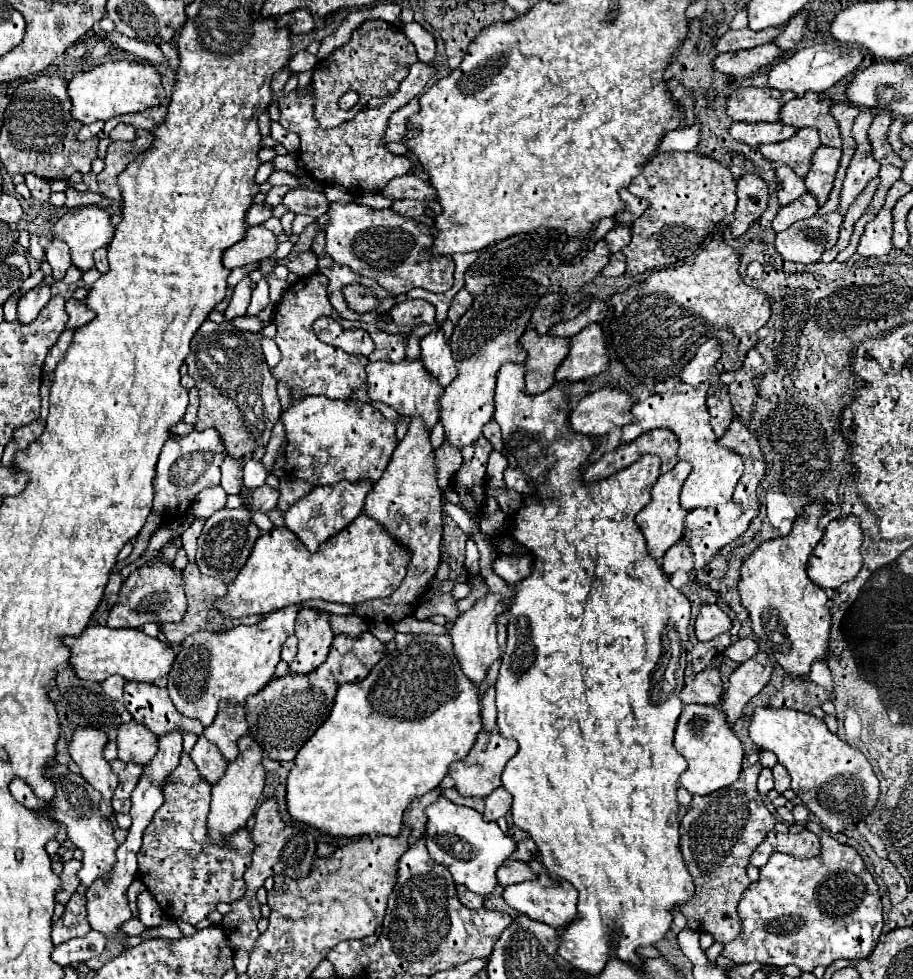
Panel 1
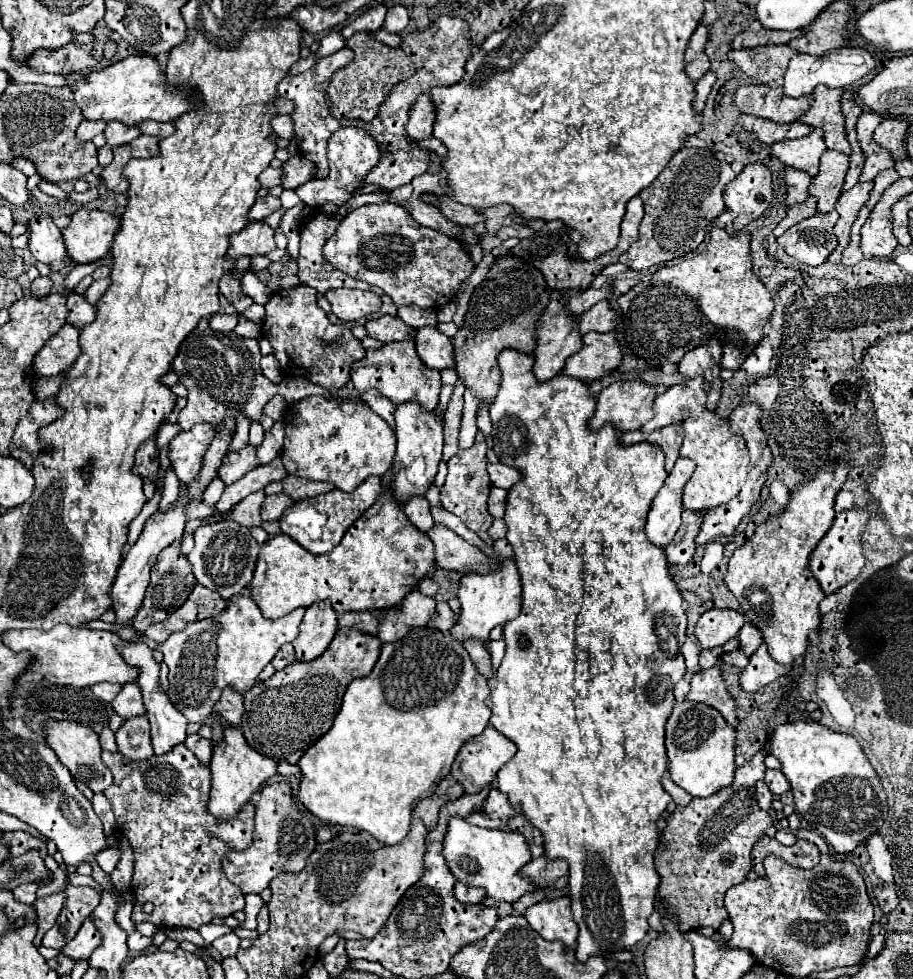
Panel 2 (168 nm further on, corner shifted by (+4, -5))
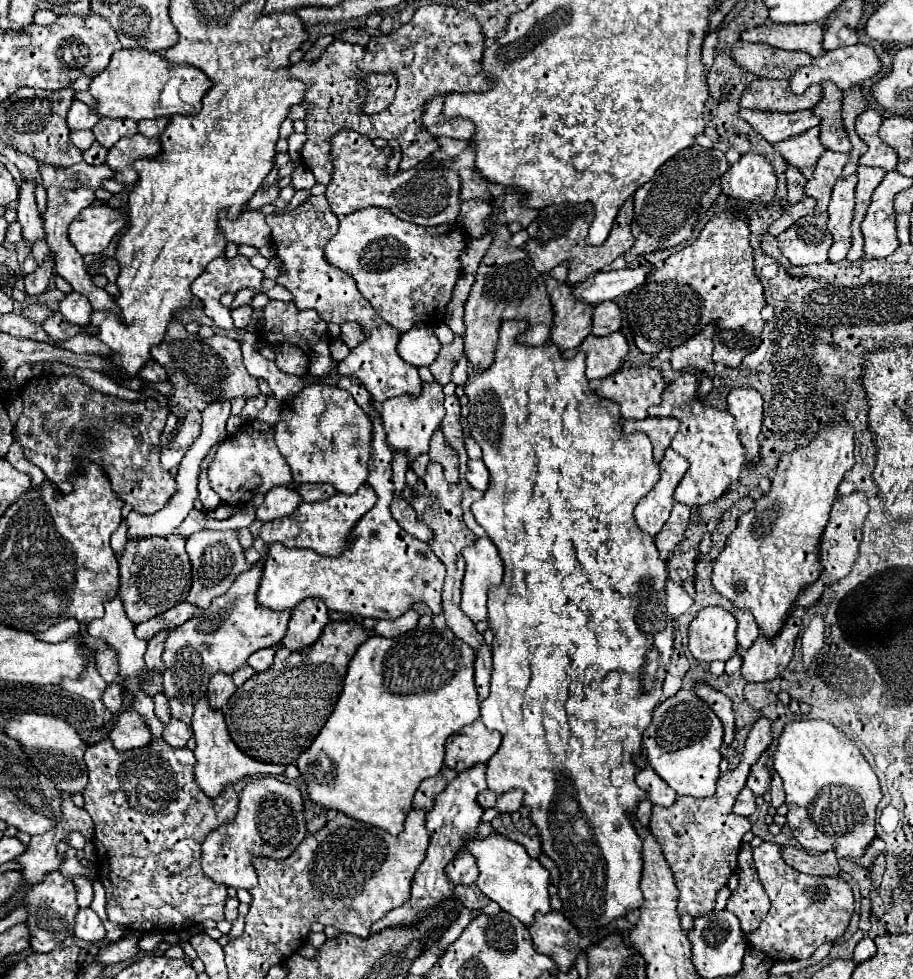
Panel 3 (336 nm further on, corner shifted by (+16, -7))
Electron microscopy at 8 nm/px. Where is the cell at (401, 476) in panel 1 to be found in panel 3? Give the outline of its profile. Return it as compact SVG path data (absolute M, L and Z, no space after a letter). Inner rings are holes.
M422 383L422 393L418 397L400 395L382 403L382 423L388 435L388 445L392 449L408 451L410 461L422 453L428 453L428 441L432 433L440 427L444 419L444 393L440 383Z

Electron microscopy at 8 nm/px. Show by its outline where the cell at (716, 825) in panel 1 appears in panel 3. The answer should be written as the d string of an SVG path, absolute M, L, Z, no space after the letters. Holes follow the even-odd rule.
M760 717L752 731L748 733L744 755L740 765L734 771L720 775L716 783L716 793L712 797L694 799L694 797L676 797L670 807L654 805L650 817L650 831L658 839L664 857L674 873L676 887L680 891L678 913L690 913L692 917L706 915L714 909L716 893L726 885L728 877L736 871L736 857L742 845L742 835L750 831L750 821L746 817L734 815L732 807L746 785L750 767L758 761L760 753L772 743L772 721L768 717Z

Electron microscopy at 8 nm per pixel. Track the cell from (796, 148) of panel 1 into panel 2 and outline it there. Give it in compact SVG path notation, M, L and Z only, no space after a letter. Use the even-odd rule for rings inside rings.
M814 129L810 135L792 139L792 141L778 141L772 145L772 155L788 167L800 169L808 175L818 173L820 155L826 151L822 131Z

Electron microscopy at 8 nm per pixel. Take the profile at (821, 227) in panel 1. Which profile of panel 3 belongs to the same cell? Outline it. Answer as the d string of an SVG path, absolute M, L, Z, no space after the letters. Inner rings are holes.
M828 213L804 217L788 231L778 235L778 245L792 265L810 265L828 261L828 249L834 243L826 227Z

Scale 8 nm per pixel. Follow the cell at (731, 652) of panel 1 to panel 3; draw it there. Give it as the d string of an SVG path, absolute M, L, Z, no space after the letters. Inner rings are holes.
M736 609L734 611L734 617L738 619L738 633L736 633L738 645L748 649L758 639L760 629L758 629L752 613L748 613L748 609Z

